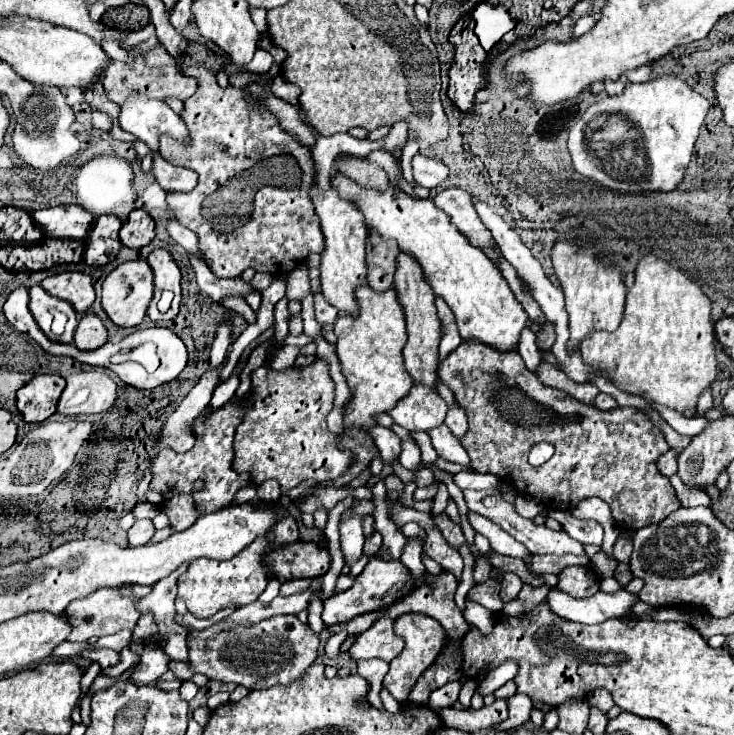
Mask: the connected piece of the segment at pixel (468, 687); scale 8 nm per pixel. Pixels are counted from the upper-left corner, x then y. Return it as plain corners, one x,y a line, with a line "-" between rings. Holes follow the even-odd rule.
468,679
464,683
459,693
458,701
466,708
471,707
471,698
477,689
476,681
-
474,682
474,683
473,683

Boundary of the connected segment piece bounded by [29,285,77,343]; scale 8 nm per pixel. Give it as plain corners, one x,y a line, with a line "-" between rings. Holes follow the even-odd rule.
33,285
29,289
29,295
31,295
31,301
29,301
29,309
37,321
37,325
41,327
41,331
51,339
51,341
61,341
61,343
73,343
73,333
75,333
75,327
77,327
77,311
73,309
73,305
61,301
61,299
55,299
51,297
49,293
45,293
45,289
41,289
41,285
-
49,309
59,309
63,313
67,313
69,321
67,321
67,329
63,335
55,335
51,333
51,321
53,321
53,315
49,313

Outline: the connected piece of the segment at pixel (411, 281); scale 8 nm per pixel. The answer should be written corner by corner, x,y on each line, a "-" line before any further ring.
401,253
399,255
399,267
395,273
395,291
399,297
399,303
405,311
405,321
407,321
407,335
409,341
403,349
403,357
405,357
405,369
407,373
413,377
415,383
423,383
431,389
437,389
439,377
437,377
437,365
439,365
439,341
441,341
441,321
437,317
437,309
435,309
435,295
431,291
431,287
427,285
427,281
423,279
423,271
417,265
417,261
413,261
409,255

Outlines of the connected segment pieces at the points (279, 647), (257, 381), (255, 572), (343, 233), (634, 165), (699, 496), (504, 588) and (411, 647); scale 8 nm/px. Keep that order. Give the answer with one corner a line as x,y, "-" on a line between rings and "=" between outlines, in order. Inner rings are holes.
277,615
257,625
229,627
211,641
191,641
187,663
173,661
169,669
187,681
193,673
203,673
209,679
231,681
247,689
269,689
273,685
287,685
299,679
305,669
315,661
319,637
301,623
295,615
=
315,359
309,367
289,367
283,371
259,367
251,375
251,385
255,389
253,409
237,427
233,445
233,469
237,469
237,473
251,471
257,485
275,479
279,481
281,491
289,491
305,479
323,483
345,473
351,463
351,453
337,449
337,437
327,431
325,423
335,397
335,383
329,377
325,361
=
265,535
265,537
257,537
253,545
245,547
241,553
237,553
237,557
229,561
213,561
213,559
193,561
189,569
185,571
185,575
179,577
177,597
185,601
187,611
195,615
197,619
209,619
229,605
241,607
241,605
249,605
257,601
257,597
265,591
267,581
269,581
267,567
261,565
261,557
269,547
271,545
=
317,187
311,189
311,197
317,209
317,215
321,219
321,229
325,235
325,249
321,253
321,285
323,295
329,305
333,305
339,313
351,313
357,315
357,299
355,289
357,285
365,283
367,277
367,263
365,263
365,241
367,241
367,229
363,225
363,215
357,211
357,207
351,201
345,201
339,197
335,189
319,191
=
673,75
657,77
649,83
629,85
619,97
607,97
595,105
591,105
585,115
569,129
569,151
573,157
573,167
583,177
601,183
603,187
617,189
617,191
629,191
629,193
641,193
641,191
671,191
675,189
683,175
685,167
691,159
693,145
699,137
699,127
703,125
703,119
709,111
711,103
695,93
683,79
-
621,115
625,115
627,121
635,123
635,127
625,127
=
677,474
672,475
669,480
683,507
710,506
711,499
707,493
687,487
=
505,573
501,581
500,598
504,603
507,603
517,597
522,589
523,582
514,573
=
421,613
399,615
395,619
395,633
405,639
405,649
403,649
403,653
399,653
397,659
393,659
389,663
389,673
385,675
383,685
389,689
389,693
399,703
403,703
403,701
409,699
409,693
411,693
413,686
417,683
417,679
423,675
423,671
429,665
433,665
435,659
441,655
441,649
447,643
447,637
445,637
445,629
441,629
439,621
435,621
429,615
421,615

